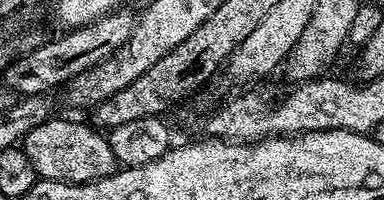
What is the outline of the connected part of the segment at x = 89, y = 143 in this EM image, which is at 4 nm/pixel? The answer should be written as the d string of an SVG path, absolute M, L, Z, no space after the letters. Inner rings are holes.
M52 117L29 129L23 136L21 150L25 157L29 157L39 179L52 179L58 183L92 183L115 174L117 160L108 136L83 123Z

